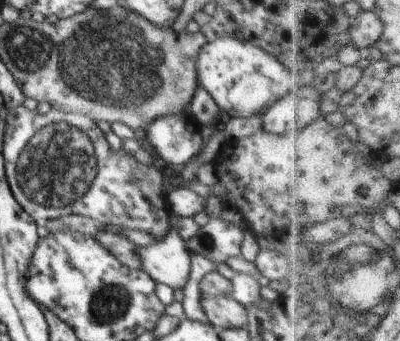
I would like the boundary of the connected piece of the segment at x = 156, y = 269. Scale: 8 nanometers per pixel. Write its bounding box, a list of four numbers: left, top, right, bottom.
[135,229,191,290]

